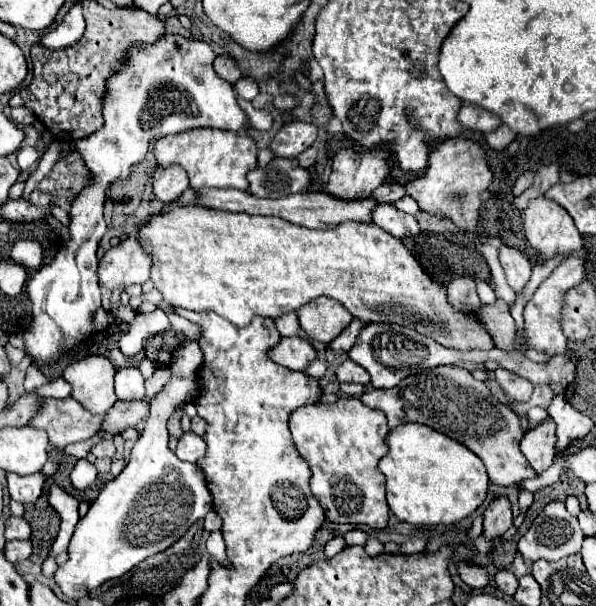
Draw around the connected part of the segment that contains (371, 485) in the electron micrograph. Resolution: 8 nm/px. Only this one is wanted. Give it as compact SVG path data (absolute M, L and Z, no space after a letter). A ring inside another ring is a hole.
M340 397L336 403L314 403L304 405L292 411L288 421L294 447L298 455L310 467L310 489L314 497L320 501L326 519L332 523L356 523L356 525L370 525L374 529L384 529L390 517L390 509L386 503L386 481L384 475L378 471L378 461L386 455L388 445L386 437L390 433L386 415L380 409L370 409L356 397Z

